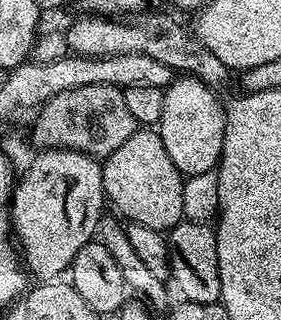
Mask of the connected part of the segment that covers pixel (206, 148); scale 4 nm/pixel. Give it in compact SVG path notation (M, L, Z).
M181 75L166 85L163 95L163 115L159 132L171 163L185 177L194 177L216 170L225 138L225 110L222 99L195 76Z

